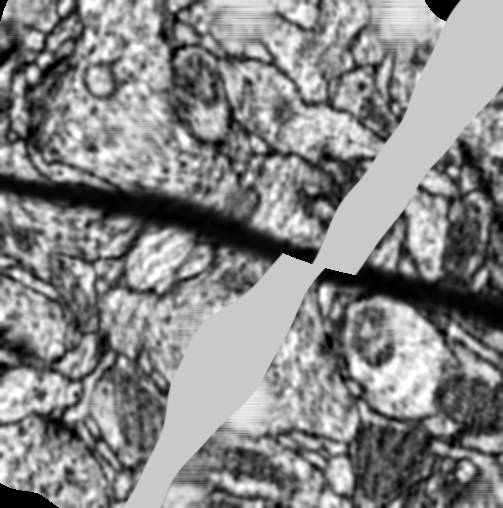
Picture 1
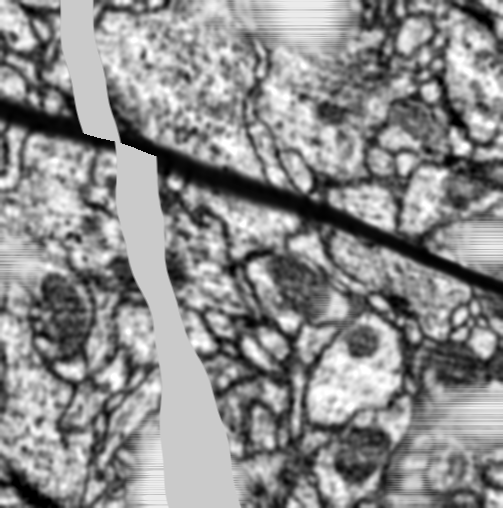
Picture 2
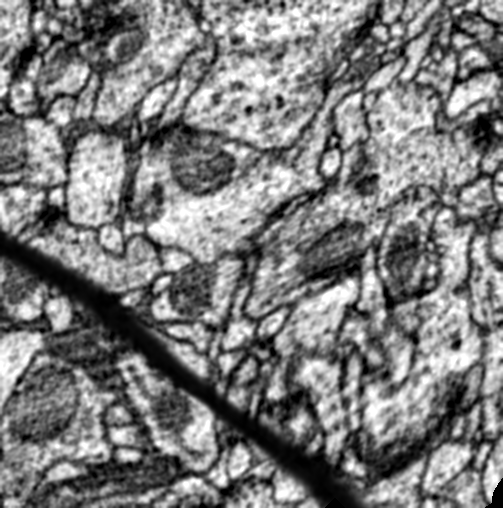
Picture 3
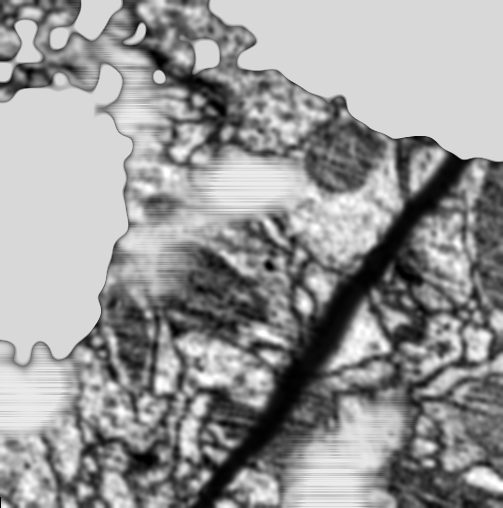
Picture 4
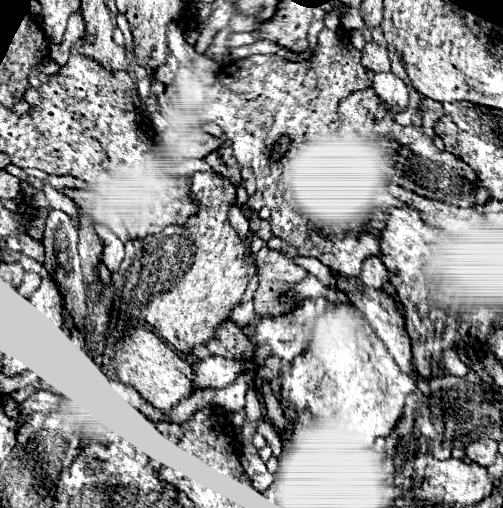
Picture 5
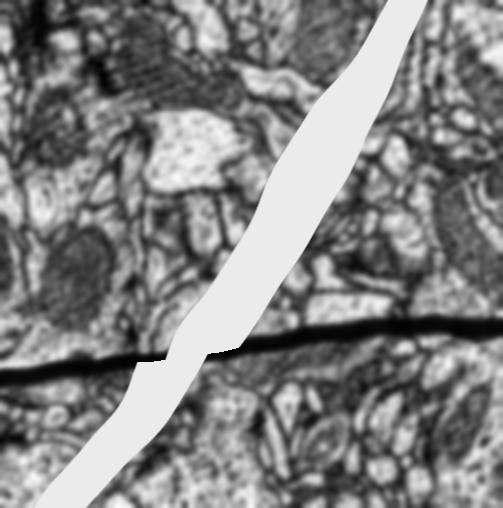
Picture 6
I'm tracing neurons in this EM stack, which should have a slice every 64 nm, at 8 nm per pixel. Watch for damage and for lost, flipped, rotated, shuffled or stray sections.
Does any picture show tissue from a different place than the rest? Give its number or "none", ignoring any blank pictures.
none

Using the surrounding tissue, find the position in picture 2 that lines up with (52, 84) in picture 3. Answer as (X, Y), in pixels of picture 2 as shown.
(418, 136)

